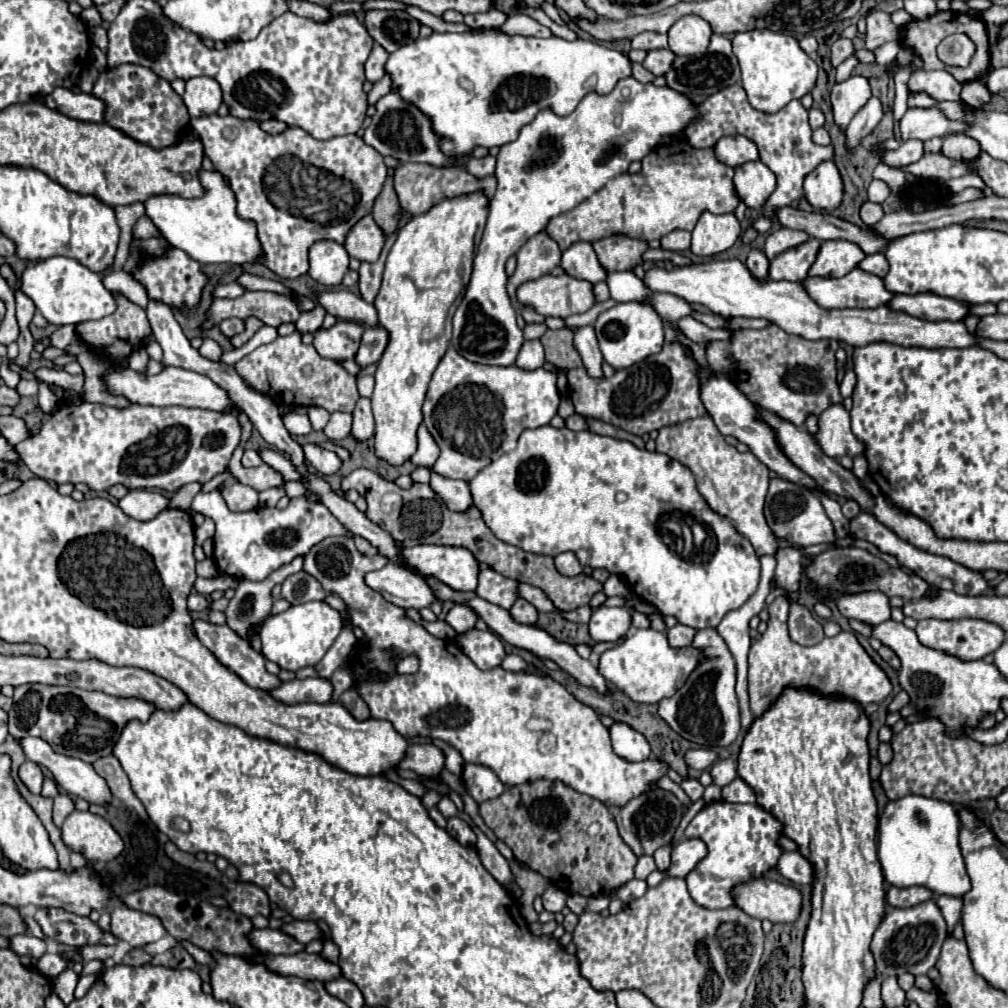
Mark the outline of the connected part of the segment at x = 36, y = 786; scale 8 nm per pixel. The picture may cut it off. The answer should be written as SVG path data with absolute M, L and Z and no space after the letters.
M24 761L22 765L20 765L20 769L18 769L18 777L22 779L22 783L30 789L30 793L34 793L34 795L38 795L40 793L40 789L42 789L42 771L38 769L38 765L36 763L32 763L32 761Z

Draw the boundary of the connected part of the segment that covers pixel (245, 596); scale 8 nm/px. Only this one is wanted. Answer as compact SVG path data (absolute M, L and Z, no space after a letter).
M296 557L290 565L280 567L276 573L268 575L264 581L248 581L242 579L234 591L234 597L228 603L226 613L226 625L238 633L240 637L250 639L252 647L260 651L260 637L252 635L248 637L248 631L254 627L260 627L272 609L272 587L276 583L282 583L288 575L298 573L302 569L302 557Z

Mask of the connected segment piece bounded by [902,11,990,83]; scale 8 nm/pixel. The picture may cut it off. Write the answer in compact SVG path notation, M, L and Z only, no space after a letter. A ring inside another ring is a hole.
M938 11L936 15L928 17L928 19L924 19L924 21L912 21L912 23L908 23L908 25L904 27L904 31L902 31L902 43L908 45L918 57L922 57L922 61L924 61L924 69L946 69L946 71L950 71L950 73L952 73L958 81L962 81L962 83L964 83L964 81L978 79L978 77L986 71L986 67L988 67L988 63L990 63L986 25L984 25L980 19L970 17L970 15L966 15L966 13ZM954 33L964 33L964 35L968 35L968 37L972 39L974 47L976 47L976 51L974 51L972 61L970 61L968 67L950 67L950 65L944 65L944 63L936 57L936 47L938 47L938 43L940 43L944 37L954 35Z

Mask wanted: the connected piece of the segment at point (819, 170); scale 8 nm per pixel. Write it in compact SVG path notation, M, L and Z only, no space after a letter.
M822 161L804 179L804 195L812 207L836 209L842 201L842 179L832 161Z

